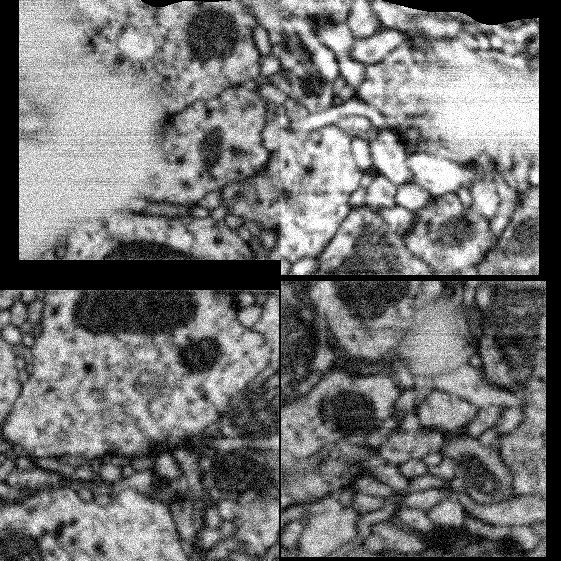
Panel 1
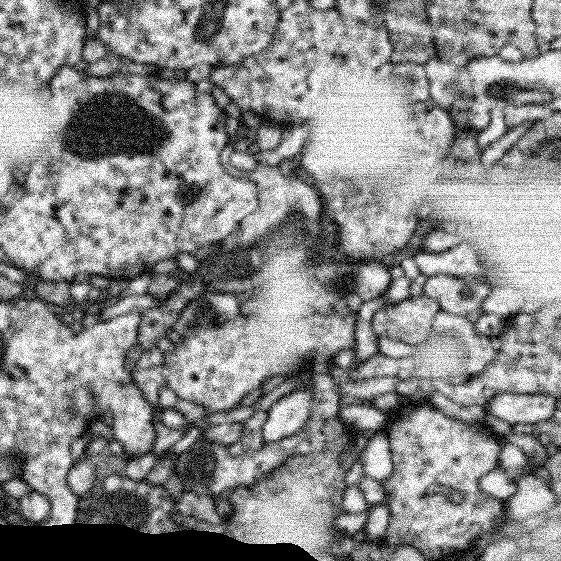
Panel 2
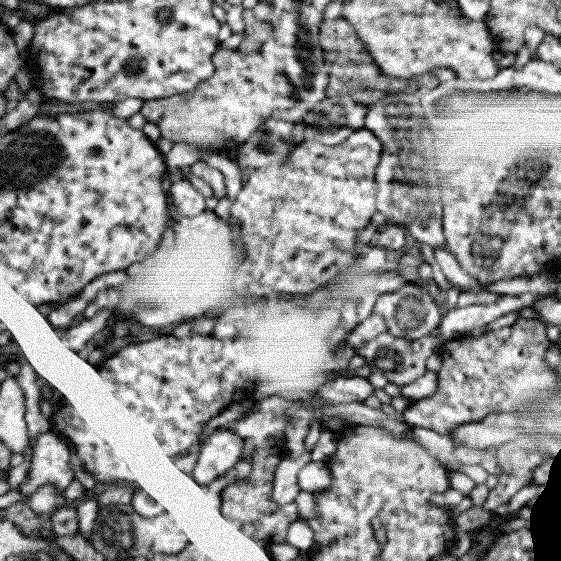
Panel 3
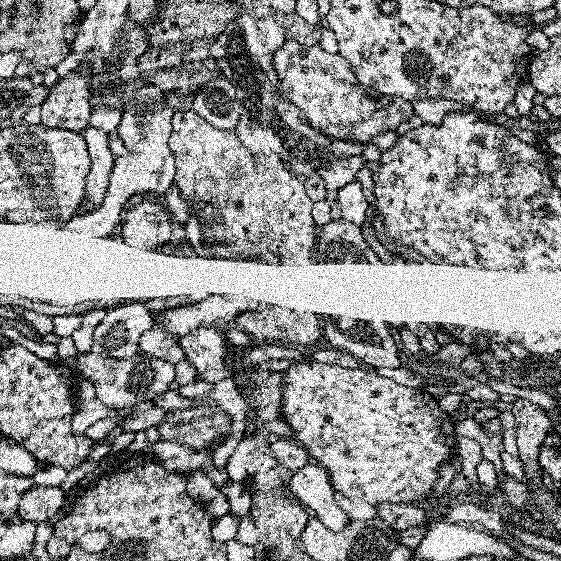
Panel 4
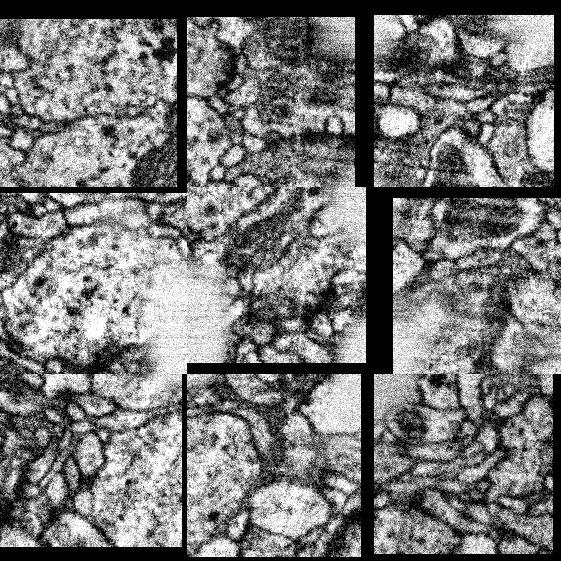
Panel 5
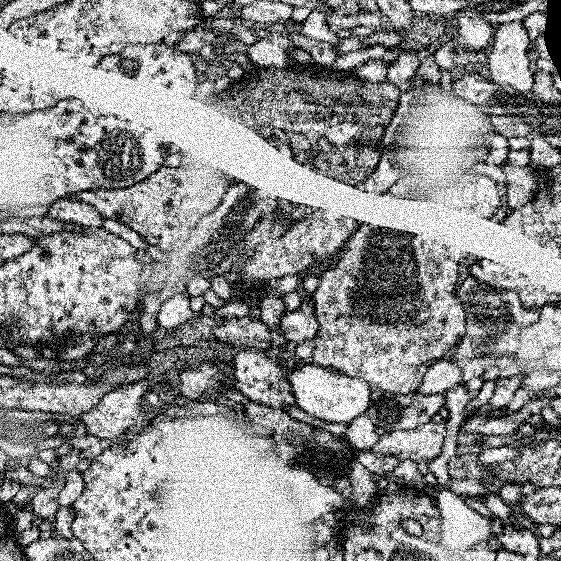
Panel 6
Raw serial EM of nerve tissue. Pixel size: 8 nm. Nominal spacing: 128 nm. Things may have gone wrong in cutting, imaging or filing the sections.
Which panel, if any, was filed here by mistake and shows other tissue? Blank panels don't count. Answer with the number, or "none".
none

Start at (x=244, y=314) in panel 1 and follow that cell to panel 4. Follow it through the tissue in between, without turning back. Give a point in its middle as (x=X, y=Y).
(x=353, y=207)

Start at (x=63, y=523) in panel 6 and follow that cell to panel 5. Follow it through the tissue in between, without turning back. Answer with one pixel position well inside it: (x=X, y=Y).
(x=82, y=504)

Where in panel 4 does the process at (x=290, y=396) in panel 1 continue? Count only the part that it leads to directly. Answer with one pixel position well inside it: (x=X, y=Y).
(x=351, y=327)

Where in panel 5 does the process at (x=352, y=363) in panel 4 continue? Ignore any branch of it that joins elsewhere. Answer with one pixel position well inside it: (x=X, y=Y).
(x=204, y=399)

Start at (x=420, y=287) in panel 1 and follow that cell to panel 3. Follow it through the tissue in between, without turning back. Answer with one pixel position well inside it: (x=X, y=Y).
(x=301, y=219)

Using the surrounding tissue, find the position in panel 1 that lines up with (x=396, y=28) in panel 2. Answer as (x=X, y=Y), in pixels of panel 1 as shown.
(x=357, y=151)

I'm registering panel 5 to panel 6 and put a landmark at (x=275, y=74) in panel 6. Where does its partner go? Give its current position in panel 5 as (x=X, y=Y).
(x=293, y=145)

